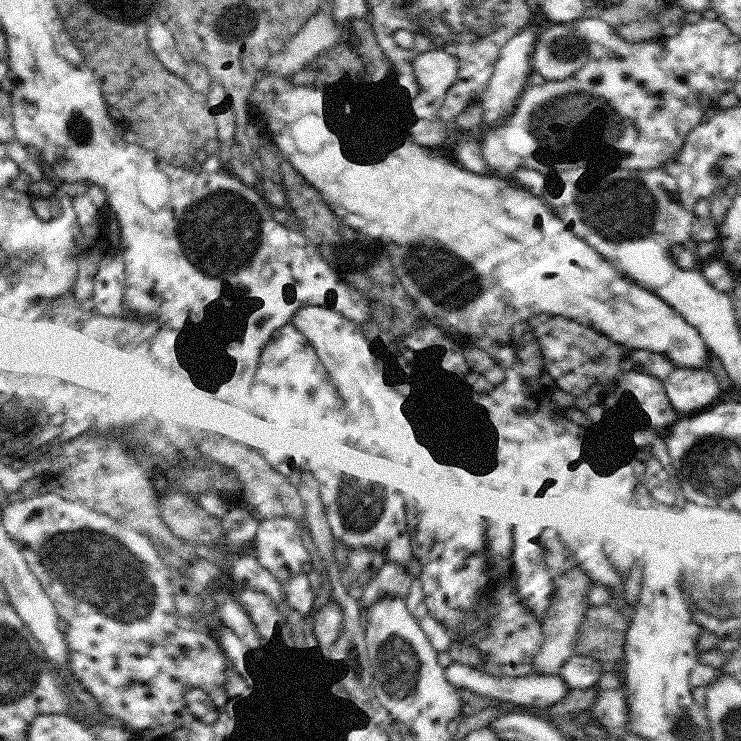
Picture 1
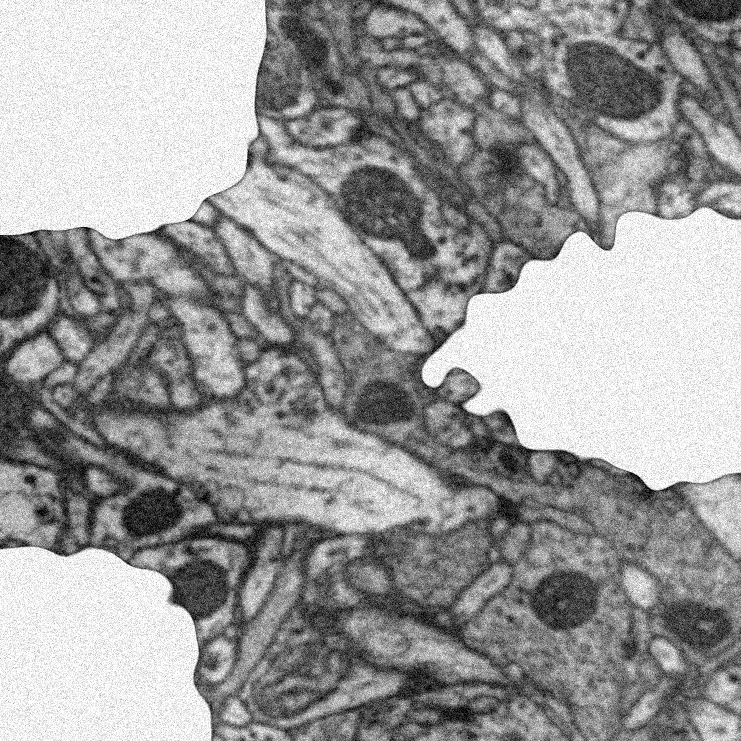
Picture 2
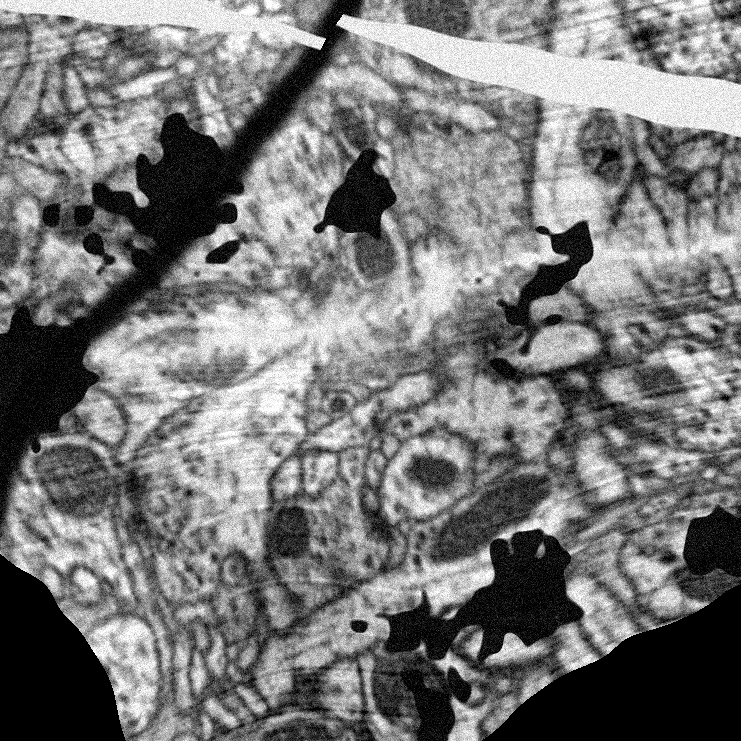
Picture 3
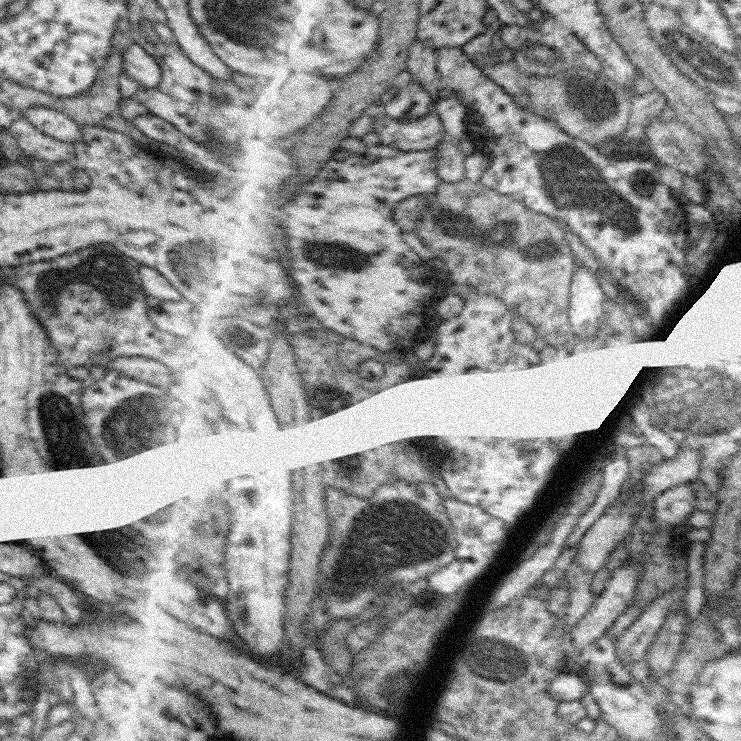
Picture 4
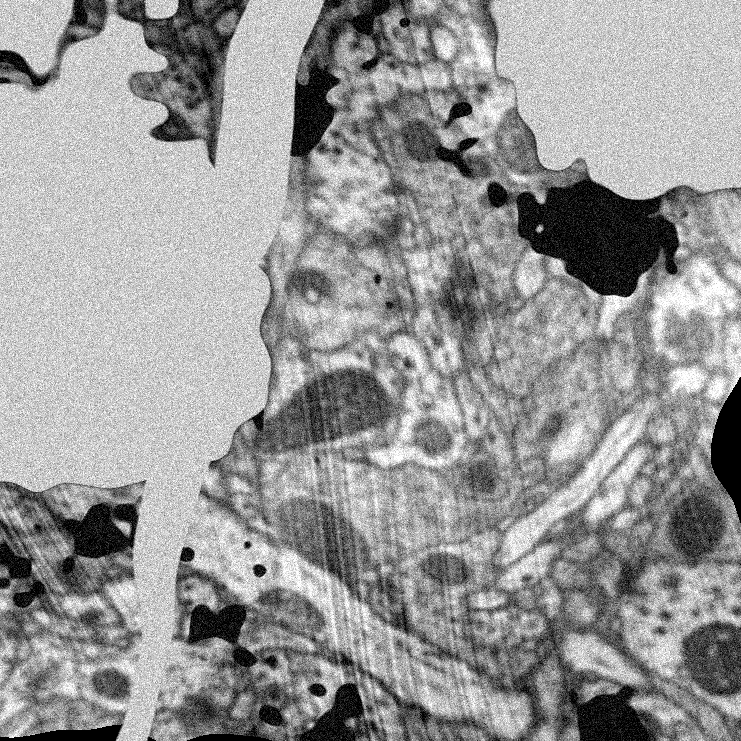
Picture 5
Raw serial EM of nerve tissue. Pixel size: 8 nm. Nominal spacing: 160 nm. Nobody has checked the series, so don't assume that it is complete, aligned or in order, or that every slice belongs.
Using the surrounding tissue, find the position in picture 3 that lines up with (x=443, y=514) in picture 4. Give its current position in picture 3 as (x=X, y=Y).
(x=347, y=243)

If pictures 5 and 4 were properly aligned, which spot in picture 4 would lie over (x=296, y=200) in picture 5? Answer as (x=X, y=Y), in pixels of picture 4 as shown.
(x=290, y=302)

